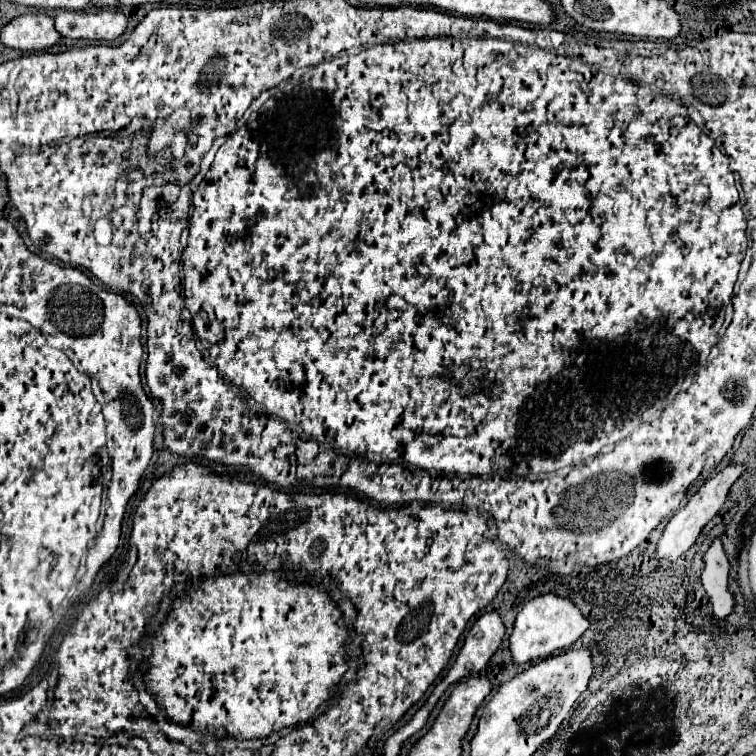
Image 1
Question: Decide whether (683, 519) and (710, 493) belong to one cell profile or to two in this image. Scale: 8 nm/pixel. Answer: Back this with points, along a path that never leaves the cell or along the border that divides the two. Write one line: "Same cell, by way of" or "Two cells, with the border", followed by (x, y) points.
Same cell, by way of (698, 507)

